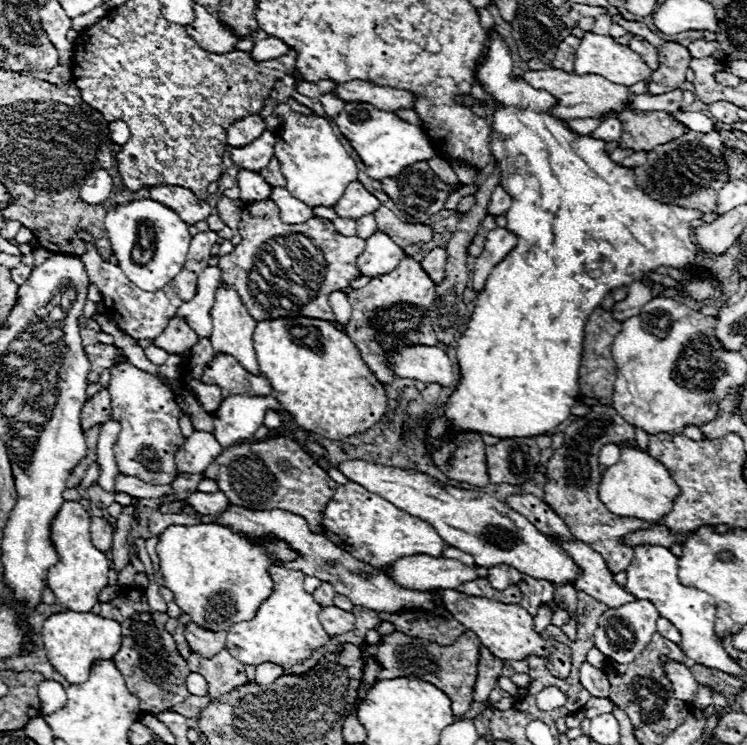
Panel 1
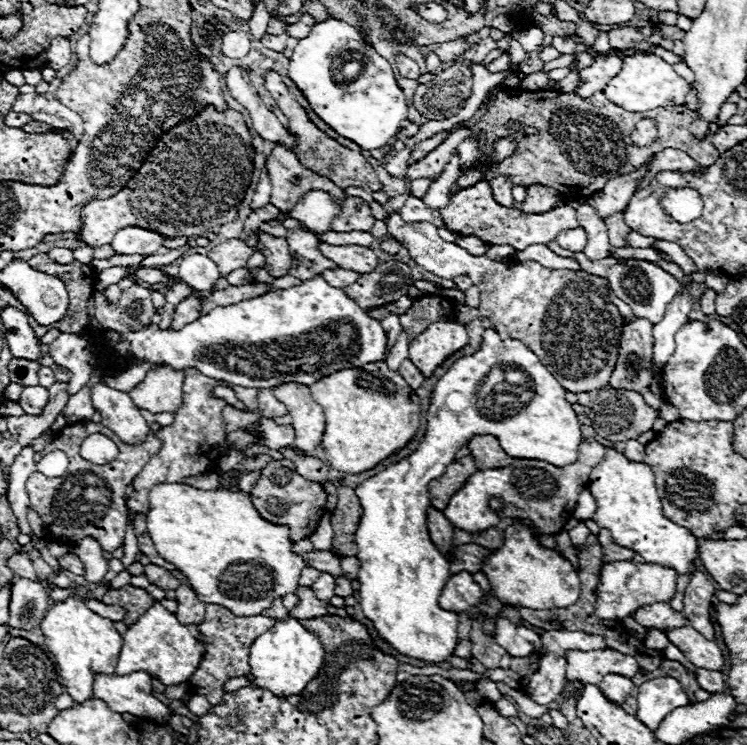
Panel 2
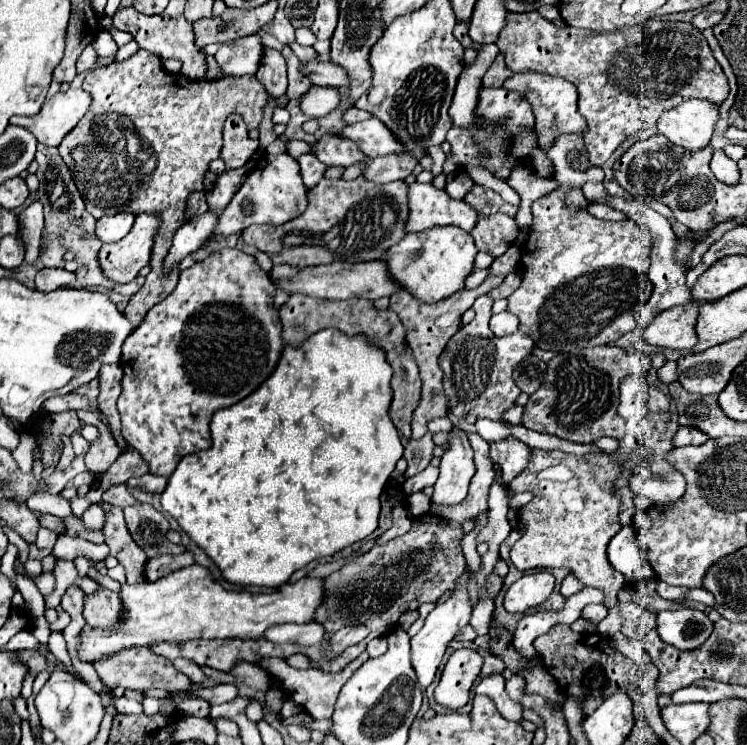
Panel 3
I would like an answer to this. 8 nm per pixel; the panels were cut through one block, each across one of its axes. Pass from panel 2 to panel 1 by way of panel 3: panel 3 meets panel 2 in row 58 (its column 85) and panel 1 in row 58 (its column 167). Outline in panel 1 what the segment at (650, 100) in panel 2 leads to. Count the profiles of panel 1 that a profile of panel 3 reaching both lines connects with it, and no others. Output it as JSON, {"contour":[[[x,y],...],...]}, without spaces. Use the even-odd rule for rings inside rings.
{"contour":[[[586,32],[586,36],[582,38],[582,42],[578,46],[574,70],[580,76],[584,76],[584,74],[604,76],[606,80],[620,84],[620,86],[632,86],[640,80],[648,80],[650,74],[652,74],[648,64],[644,64],[644,60],[636,52],[632,52],[628,46],[612,42],[610,36],[598,36],[598,34],[592,34],[592,32]]]}

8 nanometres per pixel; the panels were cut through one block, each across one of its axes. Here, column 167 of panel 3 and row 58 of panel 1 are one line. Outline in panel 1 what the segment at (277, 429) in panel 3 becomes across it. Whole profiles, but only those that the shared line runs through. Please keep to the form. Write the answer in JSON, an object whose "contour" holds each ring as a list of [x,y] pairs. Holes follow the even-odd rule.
{"contour":[[[494,30],[490,52],[486,54],[486,60],[476,68],[476,76],[478,76],[478,82],[490,94],[496,96],[496,102],[504,104],[504,108],[496,108],[494,116],[492,116],[490,152],[494,154],[494,158],[500,164],[500,185],[513,199],[512,206],[508,208],[508,212],[504,216],[508,220],[506,228],[512,230],[514,234],[518,234],[518,246],[490,272],[488,280],[484,284],[484,290],[480,291],[474,302],[475,308],[470,316],[468,328],[458,338],[456,356],[458,356],[458,366],[460,366],[460,384],[454,390],[454,394],[450,396],[450,400],[446,402],[444,414],[434,418],[434,422],[430,424],[430,430],[428,430],[430,440],[438,440],[438,442],[440,440],[452,440],[452,436],[456,436],[458,432],[480,432],[480,434],[488,434],[488,436],[494,436],[494,438],[528,438],[528,436],[540,436],[540,434],[552,432],[552,428],[556,428],[558,424],[562,424],[570,416],[570,408],[574,406],[576,396],[578,396],[578,370],[580,370],[580,360],[582,360],[582,338],[584,338],[586,320],[592,314],[592,310],[600,306],[600,302],[606,298],[606,294],[610,290],[616,290],[624,284],[628,286],[634,280],[642,280],[646,284],[650,284],[642,276],[646,272],[652,272],[658,266],[672,266],[672,268],[686,268],[688,270],[694,262],[694,256],[698,254],[698,248],[692,242],[690,224],[692,224],[692,218],[702,218],[702,212],[698,214],[690,208],[678,208],[678,206],[658,204],[656,200],[650,200],[650,196],[646,196],[640,188],[634,186],[632,170],[622,168],[622,166],[618,166],[610,160],[610,156],[604,152],[606,142],[594,140],[590,136],[578,136],[578,134],[570,132],[566,122],[558,122],[556,118],[546,114],[546,110],[554,104],[554,98],[548,92],[534,90],[532,86],[528,86],[520,78],[512,78],[510,72],[512,72],[512,56],[510,56],[508,48],[504,46],[504,42],[500,40],[500,36]]]}

